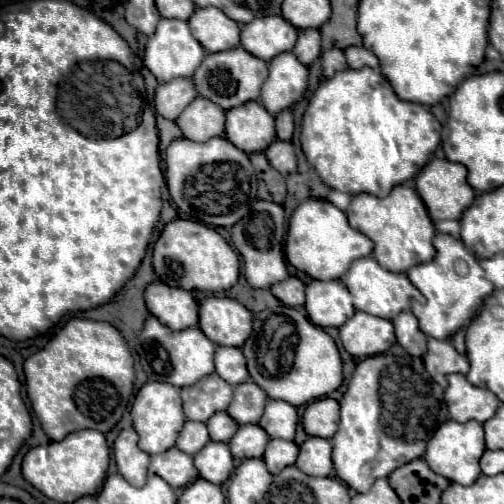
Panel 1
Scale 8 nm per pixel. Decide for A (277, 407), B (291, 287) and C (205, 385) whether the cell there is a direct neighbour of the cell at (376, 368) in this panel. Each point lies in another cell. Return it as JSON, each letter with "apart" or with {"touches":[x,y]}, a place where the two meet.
{"A":"apart","B":"apart","C":"apart"}

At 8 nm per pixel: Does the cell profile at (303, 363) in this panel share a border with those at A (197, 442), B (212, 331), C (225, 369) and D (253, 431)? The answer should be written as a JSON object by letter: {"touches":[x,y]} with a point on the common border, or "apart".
{"A":"apart","B":{"touches":[251,332]},"C":{"touches":[246,361]},"D":"apart"}

